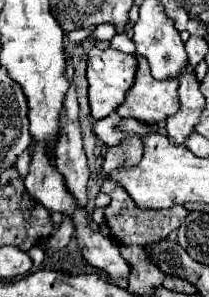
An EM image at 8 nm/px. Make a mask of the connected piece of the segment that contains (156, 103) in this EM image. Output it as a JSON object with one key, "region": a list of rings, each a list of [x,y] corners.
{"region":[[[139,56],[135,84],[131,92],[127,92],[125,102],[117,108],[117,114],[123,118],[135,118],[147,126],[155,126],[179,110],[177,86],[179,82],[173,78],[155,80],[149,72],[147,60]]]}

